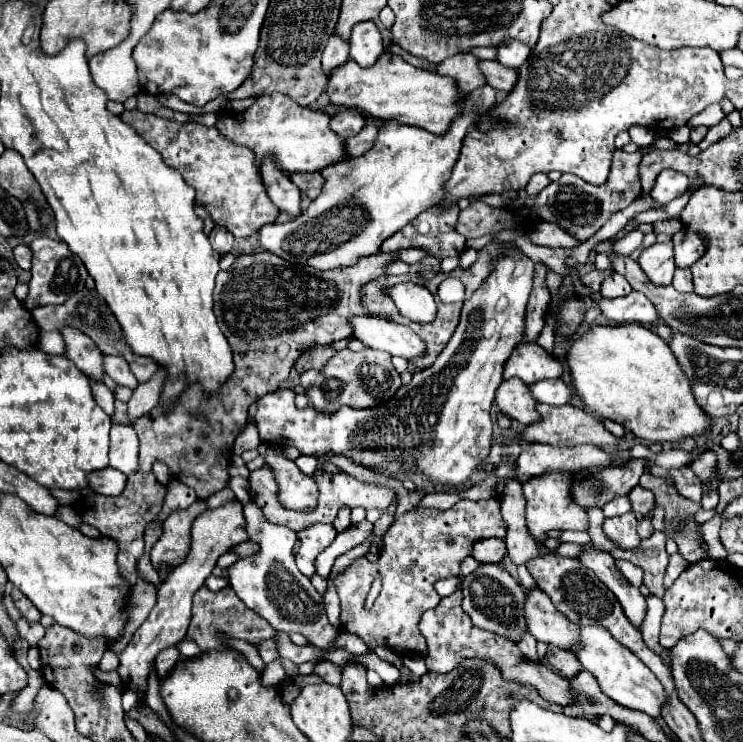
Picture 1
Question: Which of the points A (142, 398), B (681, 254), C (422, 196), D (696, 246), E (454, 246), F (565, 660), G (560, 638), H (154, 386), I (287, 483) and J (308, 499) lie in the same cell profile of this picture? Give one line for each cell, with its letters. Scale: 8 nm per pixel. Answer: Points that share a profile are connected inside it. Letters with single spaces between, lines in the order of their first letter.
A H
B D
C
E
F
G
I J

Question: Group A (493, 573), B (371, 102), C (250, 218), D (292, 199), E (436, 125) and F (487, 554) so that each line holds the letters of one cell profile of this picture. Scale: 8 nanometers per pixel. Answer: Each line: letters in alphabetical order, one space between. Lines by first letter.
A
B E
C
D
F

